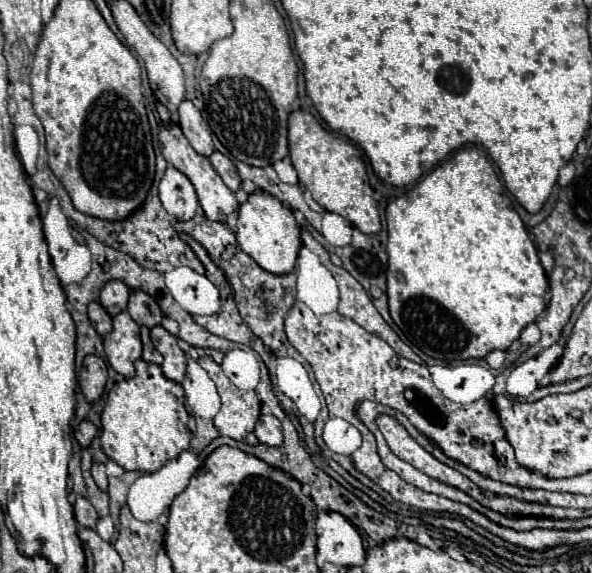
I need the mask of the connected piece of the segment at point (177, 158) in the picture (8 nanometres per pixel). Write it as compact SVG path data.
M171 122L169 126L161 126L161 130L159 130L159 148L161 148L161 154L165 156L165 160L167 160L169 164L173 164L177 170L181 170L181 172L191 180L191 184L193 184L195 190L197 190L199 204L201 204L201 208L203 208L203 212L205 212L205 216L207 216L209 220L225 222L227 216L229 216L233 210L239 208L239 202L237 202L235 194L233 194L233 192L225 186L225 182L219 178L219 174L217 174L215 168L211 166L209 158L205 158L205 156L201 156L201 154L197 154L197 152L193 150L193 146L189 144L189 140L183 136L181 128L179 128L175 122Z

